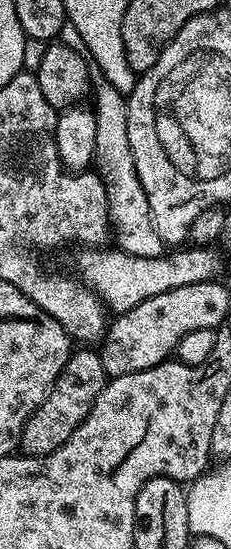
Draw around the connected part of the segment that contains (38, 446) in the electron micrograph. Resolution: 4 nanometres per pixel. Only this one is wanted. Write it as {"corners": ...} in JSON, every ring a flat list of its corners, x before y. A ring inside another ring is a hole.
{"corners":[[79,350,69,357,59,379,53,385,48,396,45,397,44,403,36,408,32,417,28,419,21,442,22,454,48,455,61,449,61,445,65,445,65,441,69,441,69,437,73,437,77,427,89,417,89,413,109,376,98,350]]}

